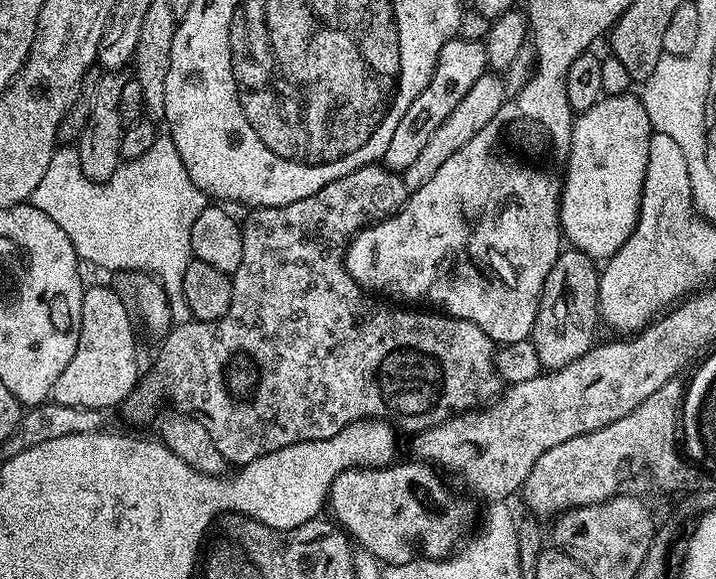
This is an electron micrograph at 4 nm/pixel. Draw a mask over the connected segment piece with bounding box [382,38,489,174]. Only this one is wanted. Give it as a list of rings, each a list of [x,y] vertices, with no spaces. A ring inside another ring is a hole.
[[[459,38],[448,40],[438,54],[436,69],[426,90],[422,90],[422,94],[418,94],[418,98],[410,102],[410,110],[402,114],[402,122],[398,122],[394,138],[390,138],[390,146],[386,146],[384,151],[382,161],[384,167],[392,172],[407,173],[408,167],[416,161],[418,154],[422,154],[426,142],[430,142],[438,126],[442,126],[442,122],[446,122],[446,118],[454,114],[458,102],[466,98],[470,86],[474,86],[474,82],[478,82],[478,78],[482,78],[482,74],[486,71],[489,71],[489,66],[484,41]]]

